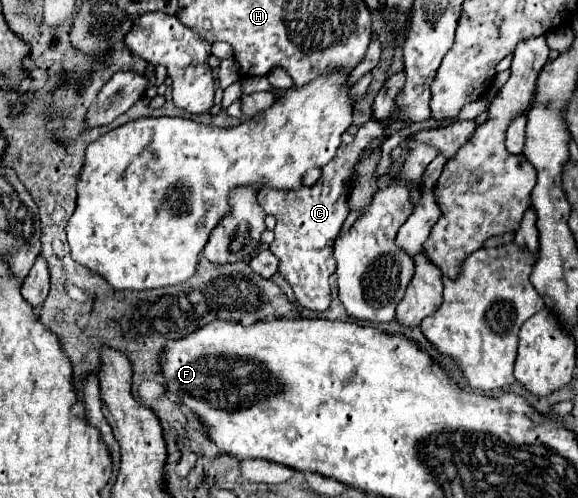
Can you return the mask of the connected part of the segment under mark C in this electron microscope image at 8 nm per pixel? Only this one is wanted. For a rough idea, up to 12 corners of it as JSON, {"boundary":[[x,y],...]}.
{"boundary":[[362,124],[296,194],[260,190],[276,218],[268,250],[302,308],[330,306],[332,248],[350,212],[344,182],[360,150],[384,140]]}

